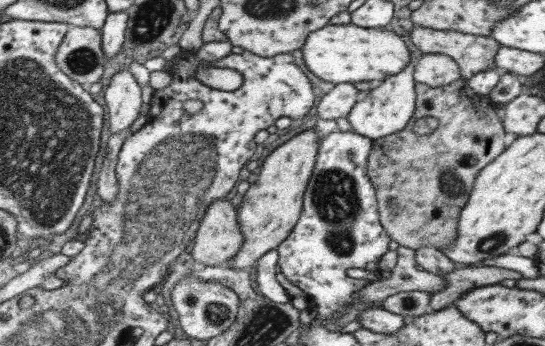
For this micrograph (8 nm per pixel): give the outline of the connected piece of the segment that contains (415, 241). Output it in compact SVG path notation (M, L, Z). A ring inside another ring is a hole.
M456 79L438 88L415 83L415 111L406 126L394 134L371 140L371 154L367 160L366 174L375 188L379 223L390 240L412 250L421 246L433 246L440 250L456 238L460 208L470 196L478 171L506 148L501 119L492 103L483 96L478 97L464 79ZM426 116L436 118L436 129L428 135L416 135L412 124Z

